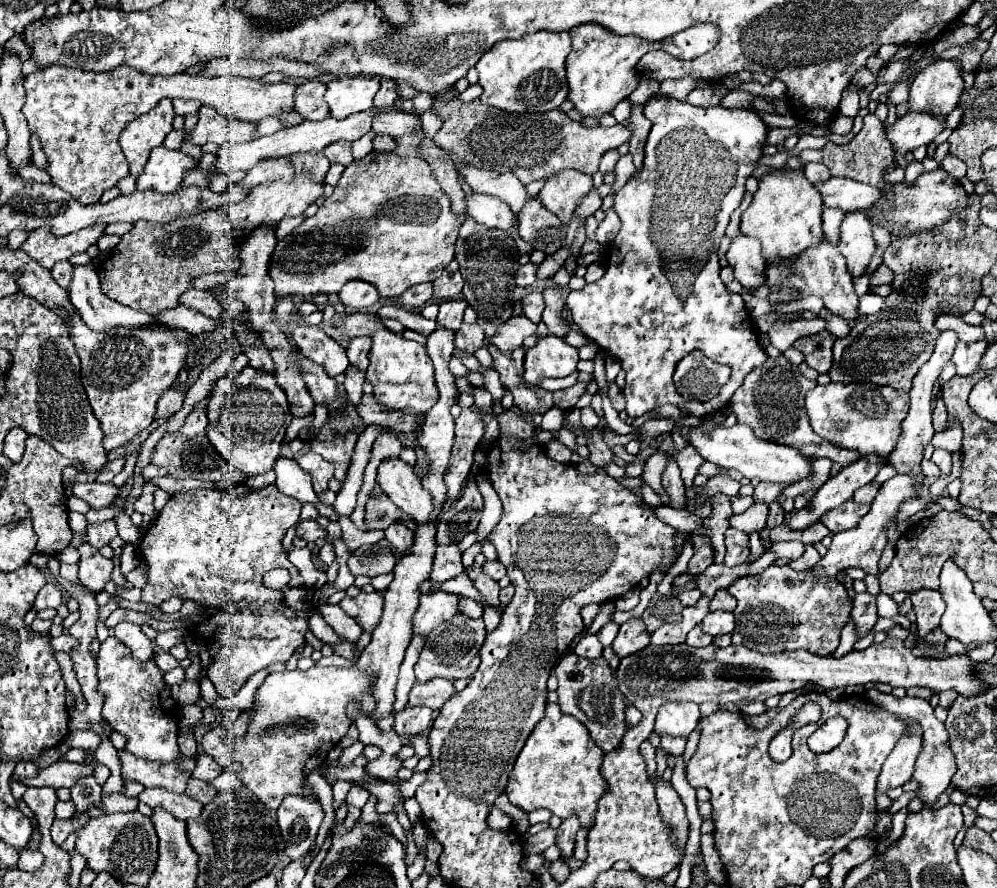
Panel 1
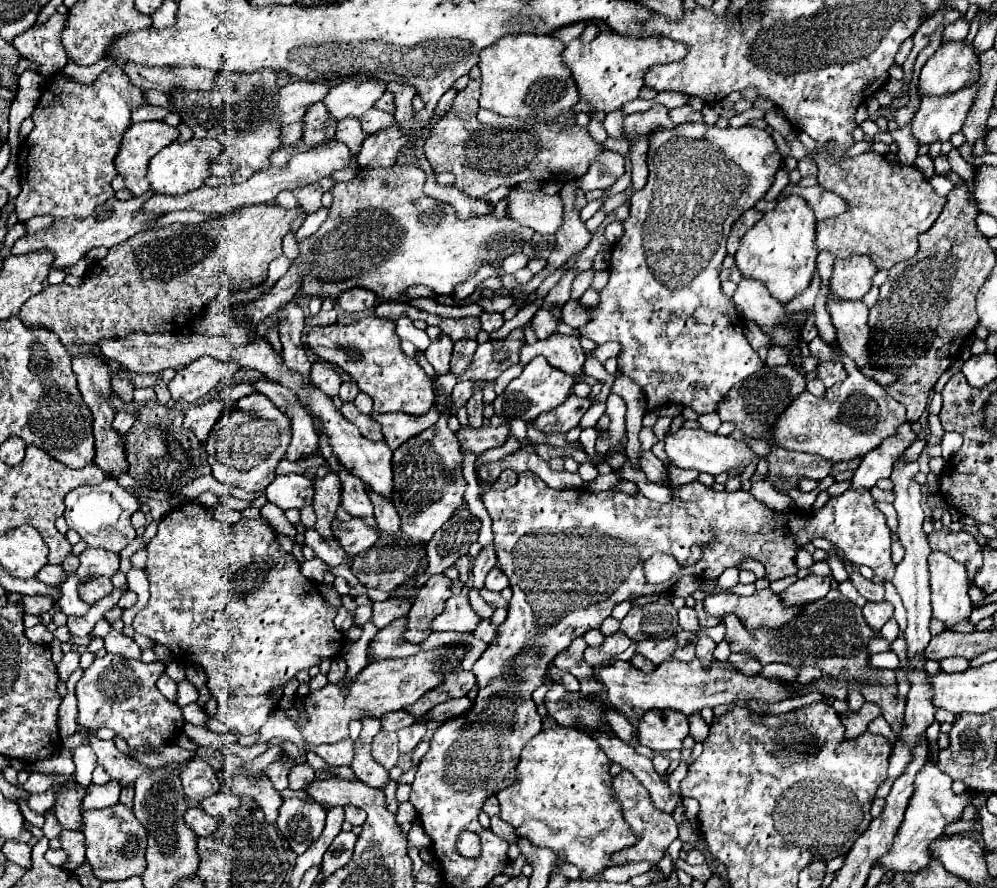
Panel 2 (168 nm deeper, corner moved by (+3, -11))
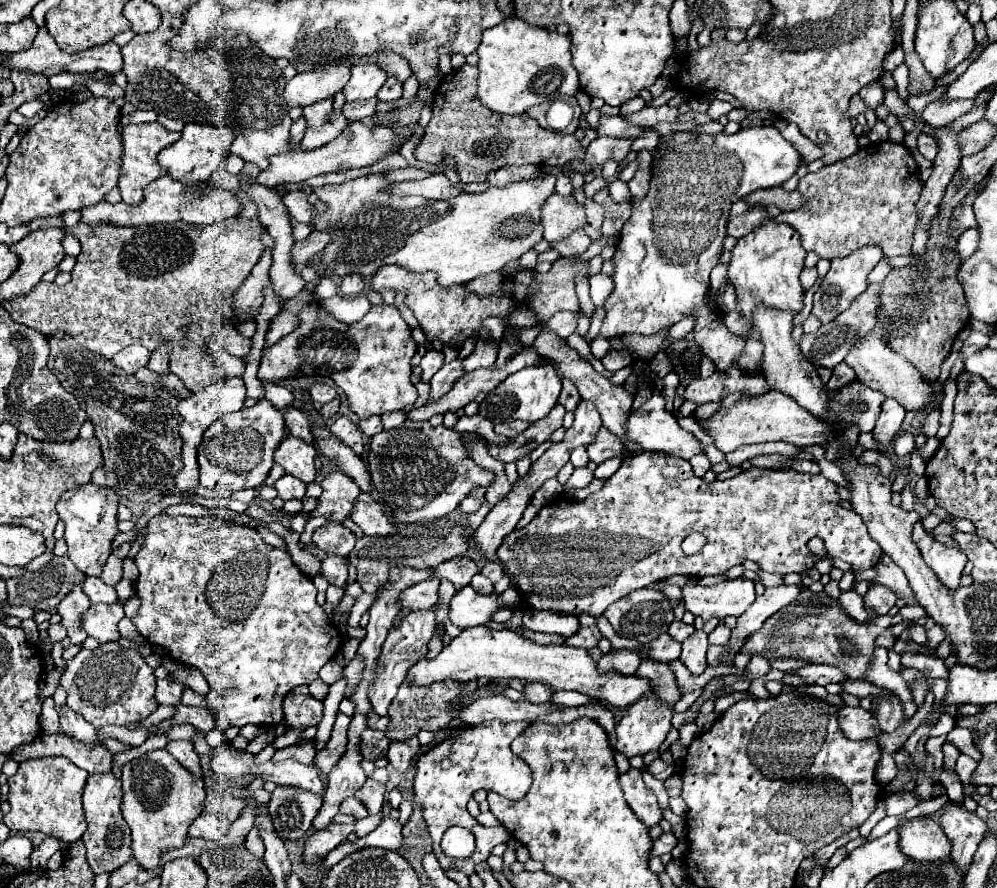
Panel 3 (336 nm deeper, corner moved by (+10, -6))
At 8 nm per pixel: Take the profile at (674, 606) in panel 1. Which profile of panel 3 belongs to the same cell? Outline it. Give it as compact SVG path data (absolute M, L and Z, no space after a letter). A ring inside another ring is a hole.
M646 587L646 589L638 589L638 591L630 593L628 597L612 603L612 605L604 611L604 617L610 621L610 625L614 627L614 631L616 631L620 637L638 639L638 641L642 641L642 643L658 639L658 635L666 633L668 627L670 627L670 623L674 621L670 601L668 601L660 591L654 591L654 589L648 589L648 587Z

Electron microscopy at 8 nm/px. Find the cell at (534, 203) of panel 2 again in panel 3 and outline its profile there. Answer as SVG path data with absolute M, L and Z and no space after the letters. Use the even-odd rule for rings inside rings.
M554 193L542 205L542 227L544 227L544 239L548 243L562 241L584 223L586 223L584 207L578 205L572 195L562 197Z

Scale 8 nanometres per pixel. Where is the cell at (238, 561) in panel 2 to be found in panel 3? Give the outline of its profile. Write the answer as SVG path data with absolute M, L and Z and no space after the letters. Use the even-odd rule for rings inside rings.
M160 513L154 519L150 519L150 533L146 535L144 547L136 555L134 561L140 571L140 577L136 581L136 595L140 597L140 609L132 617L132 623L136 625L136 629L140 631L140 635L146 641L162 647L178 663L184 663L184 665L190 665L190 667L196 667L198 671L202 671L202 675L206 677L206 681L210 685L210 693L206 697L208 709L214 711L216 717L218 715L228 717L232 727L244 727L248 723L260 723L260 725L262 723L264 725L280 723L284 719L282 701L284 701L286 693L296 685L308 685L310 681L314 681L318 677L320 667L324 663L328 663L340 649L340 643L342 643L340 633L330 623L330 617L326 615L326 611L316 603L316 589L312 585L312 579L308 575L304 575L294 565L294 561L290 561L290 553L266 545L262 541L260 533L252 527L236 525L232 521L224 521L224 519L216 519L216 517L186 517L186 515L168 517L168 515Z

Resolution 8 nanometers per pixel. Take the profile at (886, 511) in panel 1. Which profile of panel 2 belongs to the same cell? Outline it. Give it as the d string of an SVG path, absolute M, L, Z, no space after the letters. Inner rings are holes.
M811 574L803 580L797 580L789 588L785 588L781 592L781 600L785 602L785 606L809 604L809 602L825 596L829 592L829 586L831 586L831 578L821 578L821 576Z

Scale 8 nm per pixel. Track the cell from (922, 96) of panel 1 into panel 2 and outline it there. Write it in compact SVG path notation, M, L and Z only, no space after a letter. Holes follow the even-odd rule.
M943 40L921 70L919 90L923 96L943 96L977 80L979 56L975 54L973 44Z

